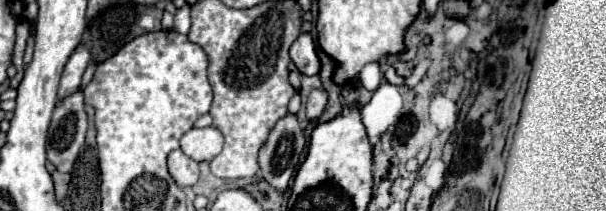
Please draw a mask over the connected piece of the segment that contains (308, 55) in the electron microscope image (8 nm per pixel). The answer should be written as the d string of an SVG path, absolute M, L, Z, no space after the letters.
M301 33L295 43L291 45L291 61L303 75L317 75L319 73L319 57L309 33Z

